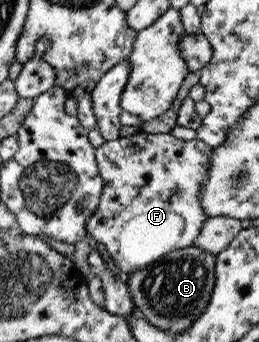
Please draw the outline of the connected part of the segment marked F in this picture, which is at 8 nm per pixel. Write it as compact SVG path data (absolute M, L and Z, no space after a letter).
M139 131L133 136L104 141L95 148L97 173L103 180L103 187L96 210L88 218L88 236L106 248L110 259L120 268L119 275L126 278L130 272L144 268L148 263L170 254L173 250L193 244L207 216L199 205L199 194L213 150L200 140L176 140L167 134L147 134Z

